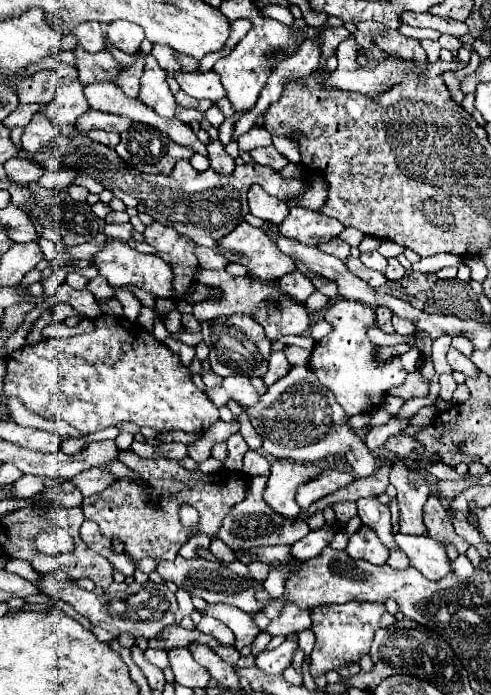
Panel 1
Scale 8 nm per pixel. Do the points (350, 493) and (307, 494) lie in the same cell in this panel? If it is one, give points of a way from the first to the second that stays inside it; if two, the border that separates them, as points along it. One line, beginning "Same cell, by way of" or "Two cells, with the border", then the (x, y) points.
Two cells, with the border (301, 511), (307, 510), (314, 502), (320, 501), (320, 498), (325, 498), (336, 492), (336, 490), (348, 487), (354, 482), (356, 477)

